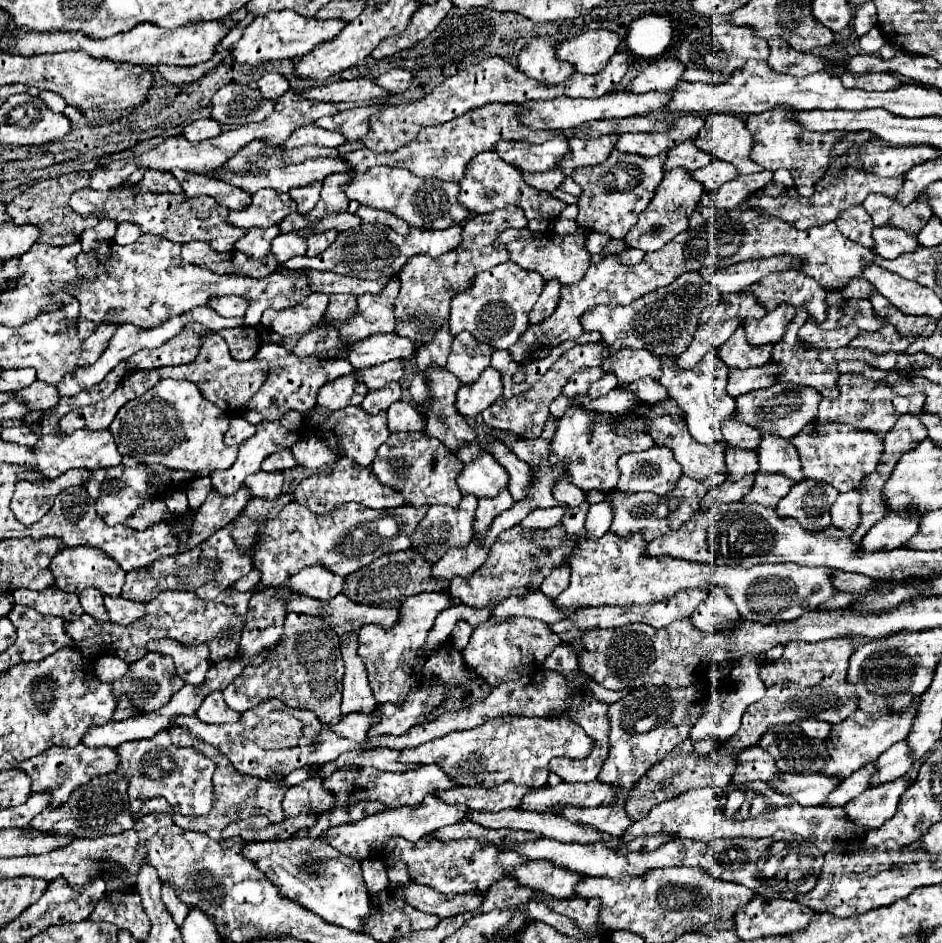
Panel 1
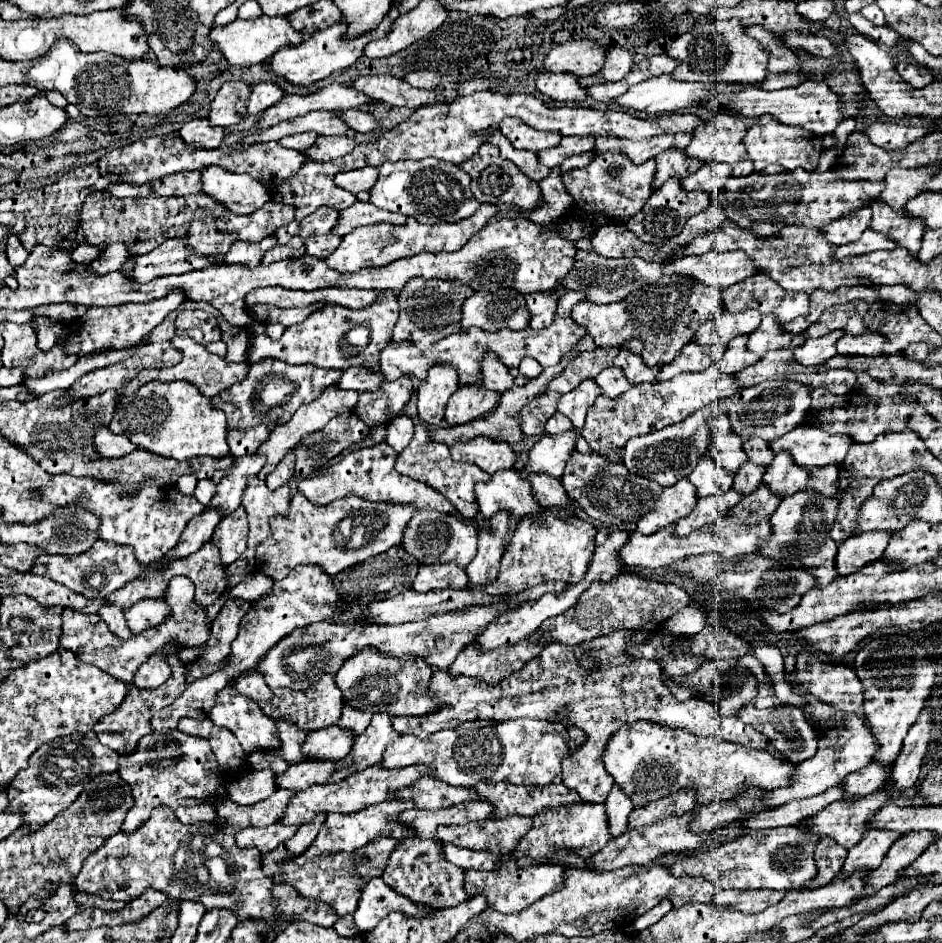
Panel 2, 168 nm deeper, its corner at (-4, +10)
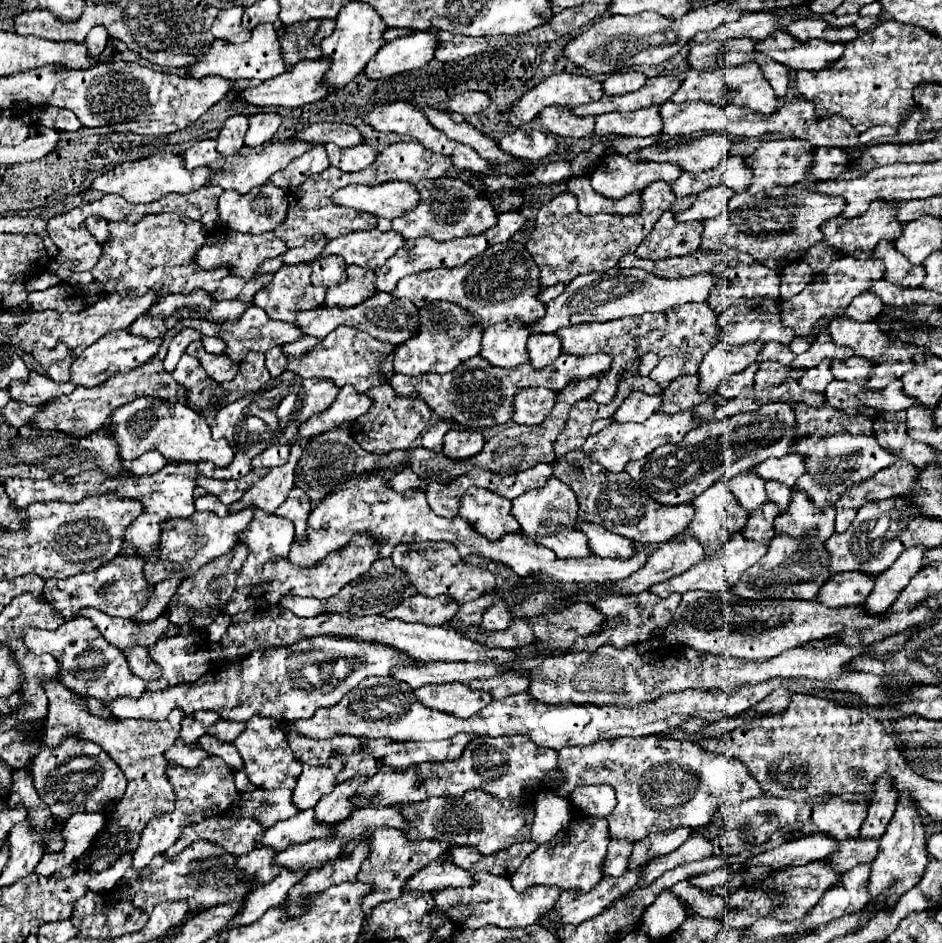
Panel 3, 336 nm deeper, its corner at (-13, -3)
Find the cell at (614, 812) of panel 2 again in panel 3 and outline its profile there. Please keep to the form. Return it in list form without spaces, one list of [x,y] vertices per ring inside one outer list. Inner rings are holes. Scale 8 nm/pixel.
[[[611,840],[609,850],[607,850],[607,858],[605,858],[605,866],[603,866],[603,874],[605,876],[621,876],[627,870],[627,862],[629,862],[631,852],[633,852],[633,842]]]

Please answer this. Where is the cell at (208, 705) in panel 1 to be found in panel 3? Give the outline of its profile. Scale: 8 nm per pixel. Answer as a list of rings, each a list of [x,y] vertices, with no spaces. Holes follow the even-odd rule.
[[[253,716],[245,722],[245,730],[235,738],[233,742],[245,762],[245,772],[249,780],[261,788],[273,790],[273,788],[289,788],[293,790],[301,772],[301,762],[293,756],[283,730],[279,728],[279,722],[265,718],[265,716]]]

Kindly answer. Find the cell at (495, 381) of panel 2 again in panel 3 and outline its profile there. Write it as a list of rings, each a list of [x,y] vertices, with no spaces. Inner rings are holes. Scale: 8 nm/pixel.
[[[521,388],[513,400],[513,416],[511,420],[517,424],[541,424],[551,412],[551,404],[555,402],[555,392],[549,388]]]

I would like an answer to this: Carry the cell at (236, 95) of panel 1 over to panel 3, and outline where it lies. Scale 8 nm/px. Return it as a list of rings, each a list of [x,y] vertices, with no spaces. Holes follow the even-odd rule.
[[[235,114],[235,116],[229,116],[223,124],[223,128],[219,130],[219,136],[217,136],[217,152],[221,156],[231,156],[231,154],[237,154],[243,146],[243,138],[245,138],[245,132],[249,128],[249,118],[245,114]]]

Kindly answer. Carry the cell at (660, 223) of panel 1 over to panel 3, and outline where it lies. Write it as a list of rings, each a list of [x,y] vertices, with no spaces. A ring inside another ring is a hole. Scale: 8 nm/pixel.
[[[665,210],[653,226],[651,234],[637,246],[635,254],[649,260],[691,254],[701,244],[701,232],[703,222],[677,222],[675,214],[671,210]]]

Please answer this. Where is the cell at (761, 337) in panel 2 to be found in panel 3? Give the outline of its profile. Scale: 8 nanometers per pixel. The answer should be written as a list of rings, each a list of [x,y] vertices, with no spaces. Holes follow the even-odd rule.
[[[763,360],[759,364],[759,370],[755,372],[755,382],[757,384],[781,384],[783,380],[799,380],[799,376],[803,376],[803,368],[791,368],[791,366],[783,366],[781,362],[775,360]]]

